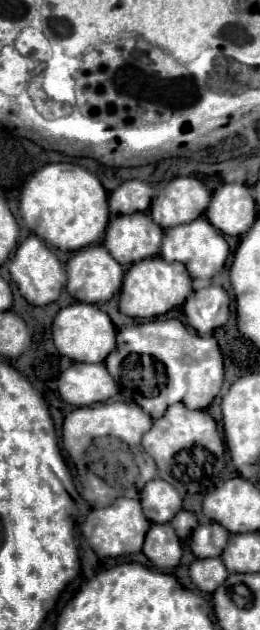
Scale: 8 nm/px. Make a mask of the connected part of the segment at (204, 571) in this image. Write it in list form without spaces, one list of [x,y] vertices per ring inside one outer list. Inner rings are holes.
[[[206,558],[206,560],[194,560],[190,566],[190,578],[194,586],[202,592],[214,592],[218,584],[226,580],[228,572],[220,558]]]

